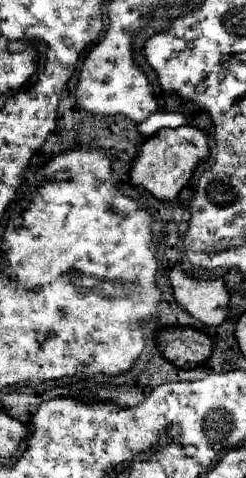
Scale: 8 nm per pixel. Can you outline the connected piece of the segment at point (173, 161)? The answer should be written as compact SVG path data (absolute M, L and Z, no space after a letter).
M179 126L179 128L161 128L155 136L147 138L139 148L133 166L129 170L129 182L133 186L145 188L151 196L161 202L173 200L179 190L189 182L195 166L209 156L209 144L205 132L193 126Z

